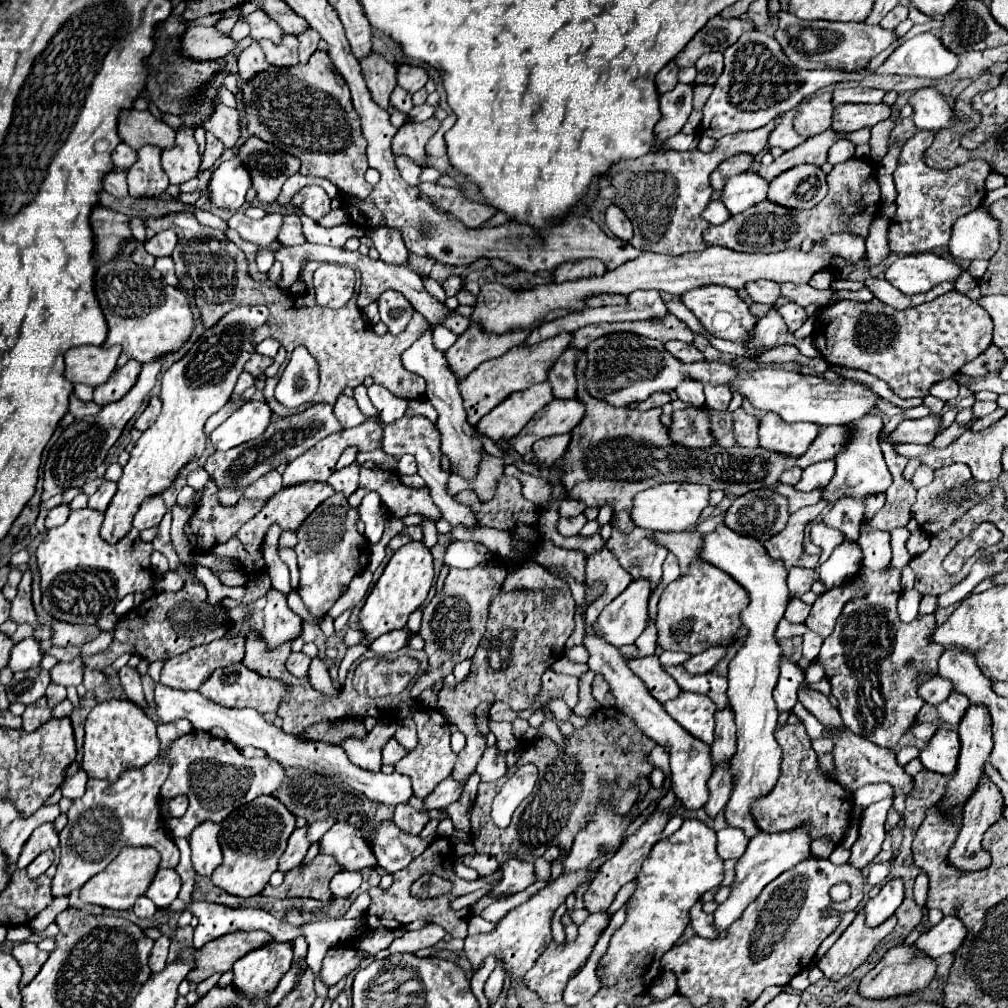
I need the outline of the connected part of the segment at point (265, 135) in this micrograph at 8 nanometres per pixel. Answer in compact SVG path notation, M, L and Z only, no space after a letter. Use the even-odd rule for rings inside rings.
M317 50L307 64L295 64L293 68L273 68L259 72L251 80L241 84L243 102L245 102L245 118L247 118L247 130L249 134L289 152L291 156L301 160L303 174L313 174L331 180L343 194L351 194L357 198L365 198L371 192L371 184L365 180L367 172L367 160L365 160L365 140L361 136L361 120L351 104L349 88L345 80L335 72L327 52Z

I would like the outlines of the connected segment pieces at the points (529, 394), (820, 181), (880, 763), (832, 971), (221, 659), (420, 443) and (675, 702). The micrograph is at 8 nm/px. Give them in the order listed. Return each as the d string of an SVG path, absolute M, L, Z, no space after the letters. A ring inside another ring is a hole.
M547 380L541 384L533 384L533 388L527 388L525 392L515 392L513 396L507 396L497 408L493 408L493 412L485 414L479 420L477 430L491 440L513 438L551 400L553 394L549 392Z
M799 164L775 176L767 198L789 208L813 208L827 196L827 174L813 164Z
M841 726L837 728L837 732L829 732L823 730L823 736L833 740L833 764L835 764L835 774L837 774L837 782L845 788L849 788L851 792L855 792L857 788L865 786L865 784L873 784L873 782L887 782L893 788L899 788L905 796L915 792L915 782L913 778L897 764L895 760L895 752L881 748L869 740L865 740L863 736L857 736L853 732L849 732L849 728Z
M863 908L857 912L851 926L841 934L841 938L829 948L829 952L817 962L823 974L829 980L841 980L851 974L857 966L861 966L873 948L895 928L897 916L891 916L877 928L869 928L865 924Z
M235 636L235 638L219 638L213 640L211 644L205 646L197 646L191 648L189 652L183 652L181 656L173 656L171 660L165 662L163 670L161 670L161 684L171 686L171 688L181 688L181 690L199 690L199 686L217 670L217 668L225 668L231 664L241 662L245 656L245 638L243 636Z
M403 416L391 424L385 424L385 434L383 434L383 452L391 454L391 456L397 456L401 458L403 454L413 454L417 458L417 474L427 482L427 488L431 490L431 498L433 502L439 506L443 518L449 522L449 524L463 524L463 526L477 526L477 520L471 512L469 506L461 504L455 500L455 496L449 496L447 494L447 478L449 478L449 472L445 472L439 464L441 460L441 436L439 436L439 430L435 428L435 424L431 420L427 420L425 416Z
M681 692L677 698L663 704L669 716L679 718L679 724L692 736L711 746L714 741L715 722L713 714L717 706L701 694Z

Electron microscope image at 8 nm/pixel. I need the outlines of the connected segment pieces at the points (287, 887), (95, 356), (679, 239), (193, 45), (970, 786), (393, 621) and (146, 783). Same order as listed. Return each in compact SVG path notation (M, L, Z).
M317 856L307 866L297 866L287 872L285 882L281 886L273 887L267 884L261 893L273 898L311 896L329 902L329 880L335 872L341 872L341 866L331 856Z
M77 346L65 354L65 378L73 384L83 382L89 386L103 384L117 366L119 346Z
M777 120L753 132L737 132L733 136L723 136L711 154L705 154L701 150L691 152L669 150L665 154L641 156L635 160L621 160L613 164L611 170L607 172L611 176L611 184L619 190L613 202L619 208L623 208L627 218L633 222L635 234L631 238L631 244L639 250L663 254L685 254L707 248L703 240L703 230L707 230L711 224L705 224L701 212L705 210L713 196L713 186L709 182L711 172L719 166L721 160L733 154L739 152L759 154L765 148L765 140L769 140L769 132L775 126Z
M195 26L187 28L181 36L179 56L193 58L193 60L217 60L229 54L235 48L235 42L229 34L219 34L213 26Z
M971 704L965 712L965 718L959 724L959 740L961 740L961 754L959 754L959 764L957 764L957 772L953 774L949 786L947 786L947 794L943 796L943 808L951 808L951 806L961 806L969 794L977 788L981 774L983 774L983 766L989 760L991 754L991 720L989 720L989 712L985 712L985 708L977 708L977 704Z
M413 540L401 546L399 550L395 550L359 614L361 630L365 630L367 634L365 642L373 642L385 632L403 628L407 624L409 614L425 602L431 582L433 582L433 556L421 540Z
M151 760L143 768L127 770L117 782L89 780L85 796L77 798L67 812L69 824L61 830L61 860L53 878L53 896L69 896L89 878L99 874L123 846L153 846L161 854L161 868L179 864L179 848L169 840L159 818L159 788L169 774L169 764Z

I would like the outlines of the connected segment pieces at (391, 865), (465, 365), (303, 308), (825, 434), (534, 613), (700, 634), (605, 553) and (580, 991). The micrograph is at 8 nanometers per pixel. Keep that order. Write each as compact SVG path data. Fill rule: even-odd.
M383 822L373 838L377 864L389 874L395 874L397 870L405 868L413 858L417 858L436 837L436 833L424 839L418 835L409 836L401 832L393 822Z
M471 324L457 342L445 352L449 368L457 382L461 382L469 372L473 372L481 362L501 356L513 346L525 342L531 330L513 330L507 334L485 334L477 324Z
M173 212L173 214L165 214L161 218L147 216L147 218L143 218L143 224L155 232L165 230L165 228L173 228L177 232L179 242L173 250L175 272L177 272L179 284L185 290L193 292L193 300L195 300L197 310L201 312L201 322L205 328L211 328L213 324L217 324L221 320L221 316L225 316L229 310L233 310L237 306L251 306L251 304L269 306L269 310L271 310L269 320L265 326L261 326L255 332L255 344L259 344L265 338L275 338L281 346L287 348L287 359L281 365L277 376L268 377L265 380L265 390L263 390L263 396L275 414L293 416L295 413L304 411L303 407L287 409L283 404L279 404L273 396L273 390L281 378L283 368L289 362L291 352L301 344L305 348L309 348L311 356L319 362L321 384L319 384L319 390L313 400L317 404L319 402L335 404L337 396L343 394L345 388L355 388L355 386L363 384L363 380L367 376L371 376L375 384L385 386L393 394L407 398L407 400L419 398L425 394L425 380L421 380L421 376L417 376L415 372L405 370L401 364L402 353L419 339L430 325L421 314L415 314L413 320L409 322L409 326L399 336L393 336L389 332L385 336L377 336L371 330L371 326L367 326L367 322L363 322L363 316L357 306L361 280L357 280L355 294L343 308L325 310L315 304L313 292L305 292L303 296L295 298L293 294L285 294L279 286L275 286L269 280L255 282L249 276L249 262L247 262L245 254L231 240L227 240L221 230L199 224L191 212Z
M579 356L575 372L578 380L577 398L585 402L587 412L583 422L571 432L571 444L567 448L567 458L571 460L571 474L563 476L563 484L573 498L583 500L587 506L601 508L605 502L609 502L623 532L631 532L635 528L631 520L633 496L637 492L643 492L645 488L653 488L665 482L697 482L709 486L711 490L725 490L729 496L741 496L751 490L775 484L779 476L793 466L807 468L815 462L835 458L853 434L853 428L849 426L823 428L799 460L793 460L791 456L781 456L781 452L743 446L723 448L715 444L713 448L705 450L687 450L673 444L665 436L665 426L659 422L661 408L651 408L645 412L639 408L631 410L629 406L613 408L613 404L605 404L605 400L591 398L585 389L586 367L586 357Z
M537 590L537 592L501 592L493 598L487 632L471 658L471 668L477 664L477 674L471 672L471 680L457 684L455 690L443 688L439 692L439 710L441 714L455 724L465 736L467 744L459 752L459 760L453 770L453 778L465 782L477 766L477 760L487 748L486 738L477 732L475 709L481 702L507 702L515 712L521 712L537 700L541 692L543 672L563 656L565 640L573 634L575 622L575 600L571 590ZM553 592L553 600L549 600Z
M697 560L687 576L671 582L659 600L657 616L657 646L663 650L681 650L701 654L711 646L721 646L721 640L735 640L741 628L739 614L749 606L747 590L717 566Z
M603 546L595 554L589 554L587 556L585 586L593 588L595 582L603 582L605 592L589 604L587 622L593 624L597 620L597 616L601 614L601 610L611 600L615 600L615 596L619 596L629 586L631 580L633 580L633 576L629 576L629 572L625 572L625 568L621 568L621 564L617 564L617 558L613 556L613 552L609 552L607 546Z
M623 904L611 918L611 924L606 928L601 938L595 945L595 948L587 960L587 964L581 968L581 972L577 976L573 976L565 988L563 994L563 1002L569 1006L575 1006L579 1002L589 1002L601 988L599 978L595 976L595 970L599 966L599 960L606 953L610 939L613 933L625 922L625 908L627 904Z

